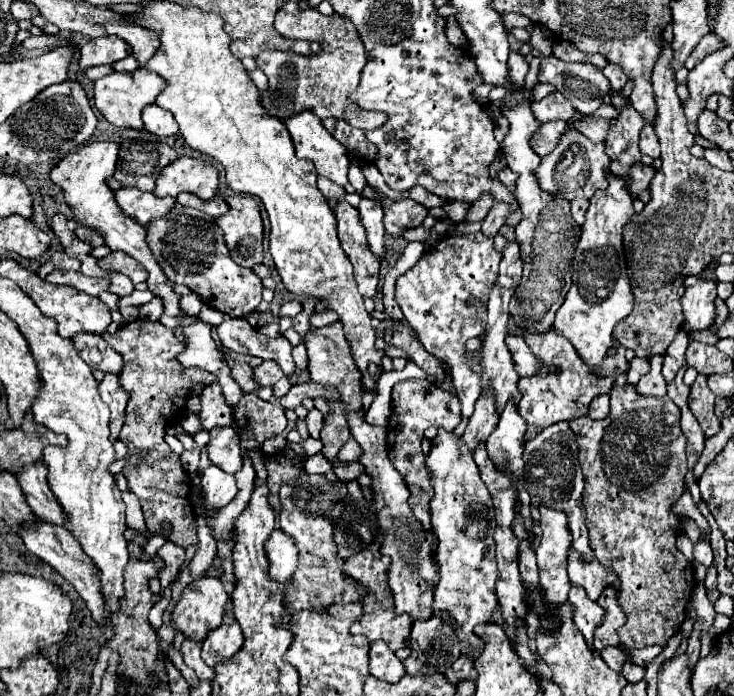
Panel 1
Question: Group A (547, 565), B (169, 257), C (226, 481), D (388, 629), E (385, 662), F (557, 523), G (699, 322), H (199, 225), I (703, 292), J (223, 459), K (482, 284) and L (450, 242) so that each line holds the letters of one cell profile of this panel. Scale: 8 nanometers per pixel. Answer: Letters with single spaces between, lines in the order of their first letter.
A F
B H
C
D
E
G I
J
K L

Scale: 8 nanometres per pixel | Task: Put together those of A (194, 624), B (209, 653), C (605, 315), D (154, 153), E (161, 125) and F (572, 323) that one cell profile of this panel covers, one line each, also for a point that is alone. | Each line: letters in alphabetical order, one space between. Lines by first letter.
A
B
C F
D
E

